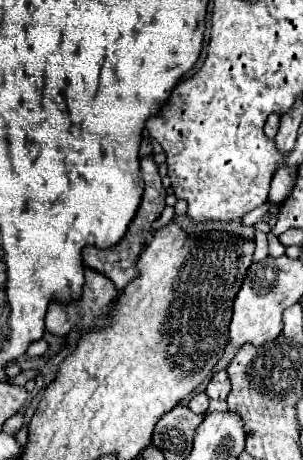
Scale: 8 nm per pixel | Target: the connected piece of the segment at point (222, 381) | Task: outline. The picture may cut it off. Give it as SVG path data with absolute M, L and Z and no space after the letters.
M218 371L218 373L212 377L212 381L208 383L206 395L208 395L210 399L224 401L224 399L228 397L228 393L230 393L230 381L228 381L228 375L226 375L226 371Z

